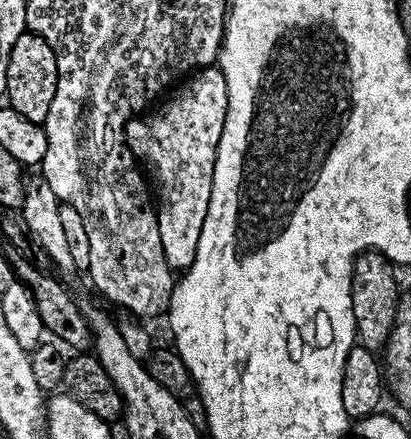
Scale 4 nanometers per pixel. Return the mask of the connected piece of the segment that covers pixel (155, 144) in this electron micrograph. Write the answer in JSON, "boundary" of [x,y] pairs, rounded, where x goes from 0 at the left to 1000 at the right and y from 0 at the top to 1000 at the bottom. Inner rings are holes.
{"boundary":[[[496,153],[453,185],[455,194],[438,191],[438,203],[360,267],[321,264],[304,296],[321,353],[360,387],[367,383],[387,410],[382,483],[392,563],[401,563],[401,590],[421,617],[455,615],[470,599],[470,581],[479,581],[479,544],[489,544],[489,517],[509,481],[518,380],[552,260],[552,191],[540,157]]]}

